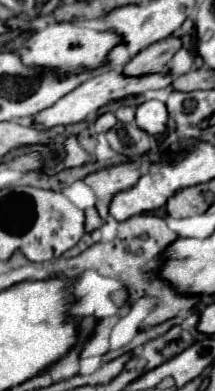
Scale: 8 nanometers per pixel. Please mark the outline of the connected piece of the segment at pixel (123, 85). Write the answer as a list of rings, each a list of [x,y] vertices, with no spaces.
[[[106,70],[106,72],[100,72],[92,78],[88,78],[86,82],[78,84],[72,92],[68,92],[66,96],[62,96],[54,106],[38,112],[36,116],[30,118],[30,122],[36,126],[36,128],[54,128],[54,126],[68,126],[68,124],[76,124],[76,122],[82,122],[88,114],[96,112],[100,106],[108,104],[110,100],[116,100],[116,98],[124,98],[124,96],[130,96],[130,94],[142,94],[146,90],[164,90],[172,84],[172,76],[168,72],[162,72],[162,74],[148,74],[148,76],[140,76],[140,78],[128,78],[128,76],[122,76],[114,70]]]

